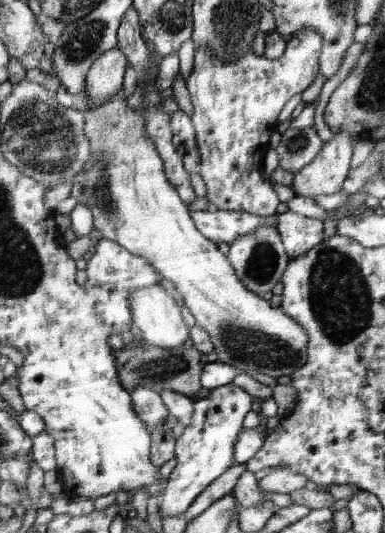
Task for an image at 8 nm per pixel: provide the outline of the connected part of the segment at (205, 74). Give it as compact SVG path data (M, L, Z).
M311 27L301 29L291 40L286 41L286 49L281 57L269 59L265 55L258 56L253 49L247 49L245 55L237 59L224 62L219 55L203 43L194 52L193 69L191 75L185 80L189 96L193 104L193 113L190 120L193 123L196 146L200 164L198 174L203 178L207 187L205 200L209 201L215 209L223 211L247 212L257 216L274 216L279 198L273 190L273 184L263 180L263 156L267 152L269 136L280 130L277 127L277 116L287 100L315 80L319 74L321 50L324 38Z

